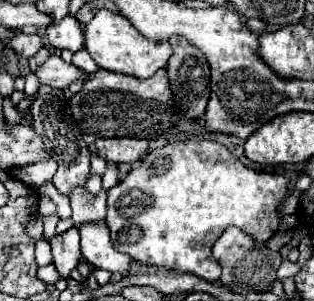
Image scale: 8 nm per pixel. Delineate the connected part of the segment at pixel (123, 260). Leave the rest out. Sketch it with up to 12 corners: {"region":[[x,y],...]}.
{"region":[[104,222],[82,224],[82,256],[96,268],[128,274]]}

